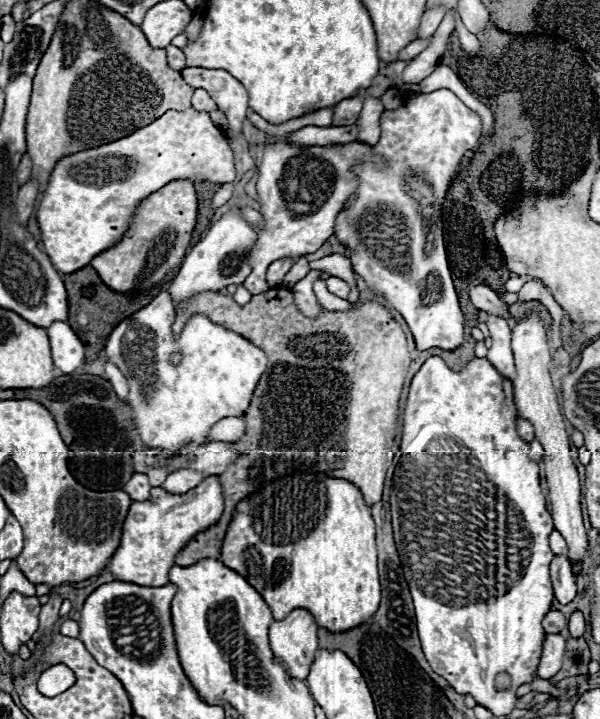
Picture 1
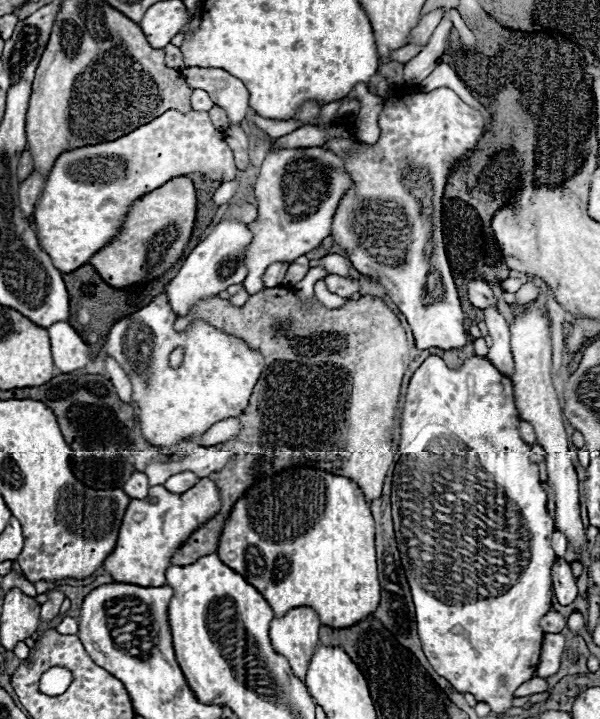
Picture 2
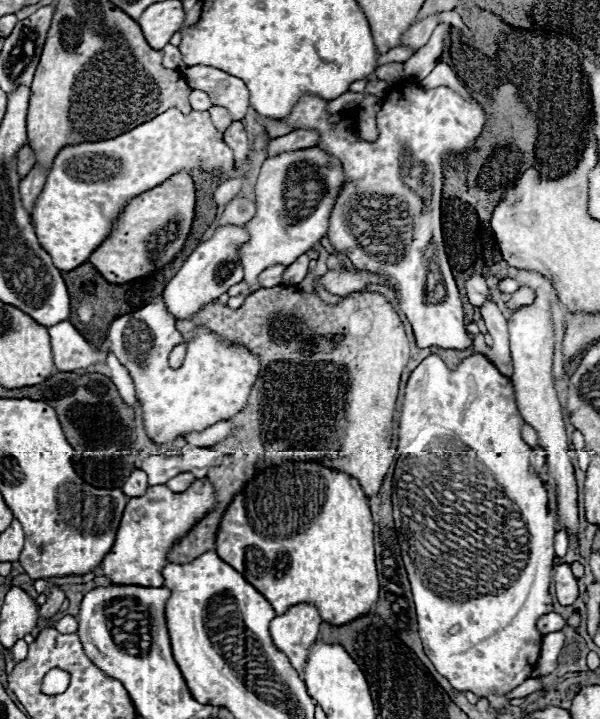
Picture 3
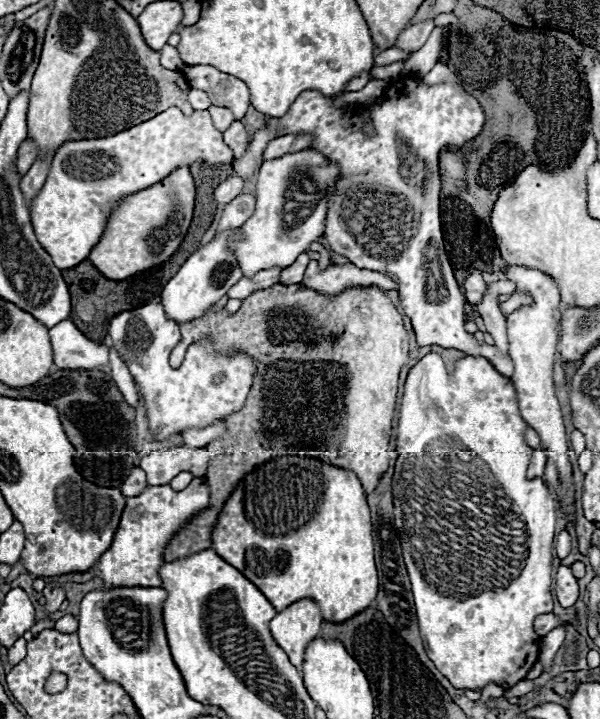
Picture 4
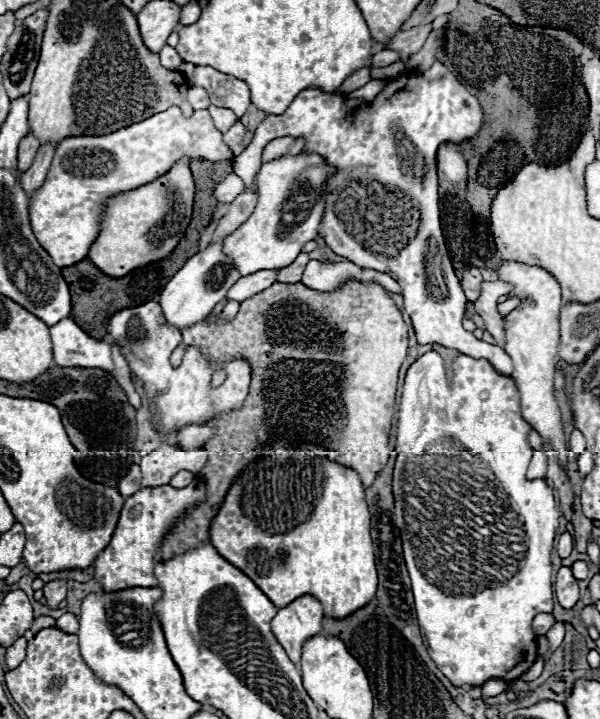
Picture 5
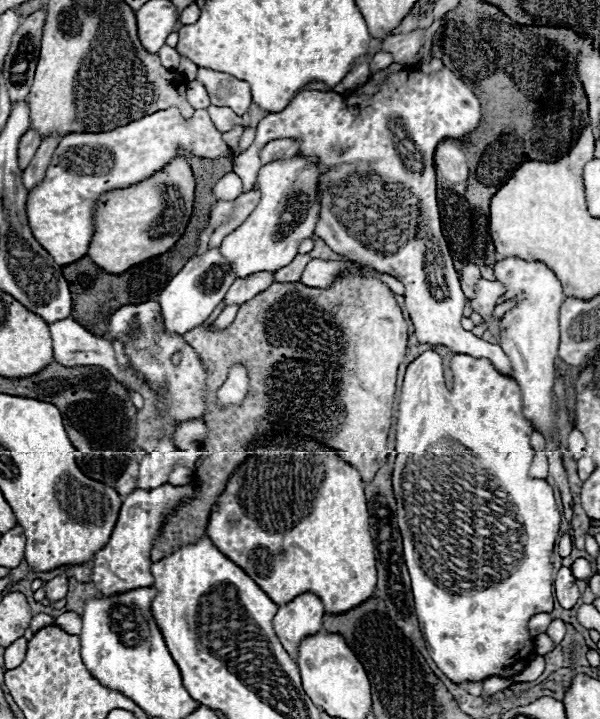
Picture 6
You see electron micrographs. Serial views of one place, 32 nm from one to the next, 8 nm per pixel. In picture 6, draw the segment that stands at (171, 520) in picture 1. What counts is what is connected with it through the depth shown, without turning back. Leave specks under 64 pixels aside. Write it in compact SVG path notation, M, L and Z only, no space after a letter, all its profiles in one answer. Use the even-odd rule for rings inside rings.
M162 484L156 490L134 490L132 494L126 496L110 540L94 556L94 568L92 568L90 578L96 584L100 596L114 596L120 592L152 586L152 582L154 582L152 574L150 574L152 542L164 522L164 516L170 510L174 510L176 506L180 506L180 502L184 498L192 498L192 494L196 494L194 484L192 486Z

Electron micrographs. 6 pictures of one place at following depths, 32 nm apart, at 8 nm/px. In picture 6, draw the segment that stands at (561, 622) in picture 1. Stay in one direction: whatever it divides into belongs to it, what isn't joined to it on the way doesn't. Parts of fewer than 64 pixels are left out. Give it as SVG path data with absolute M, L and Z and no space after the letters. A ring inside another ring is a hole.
M536 614L536 616L532 616L530 622L528 622L528 632L530 632L530 636L538 636L538 634L546 632L546 628L548 628L550 622L552 622L550 614Z

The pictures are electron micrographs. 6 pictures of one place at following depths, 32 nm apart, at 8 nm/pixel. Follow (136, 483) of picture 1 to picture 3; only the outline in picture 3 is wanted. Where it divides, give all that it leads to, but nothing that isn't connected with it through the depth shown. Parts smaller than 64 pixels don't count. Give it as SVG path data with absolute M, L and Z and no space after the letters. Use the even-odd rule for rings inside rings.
M134 470L130 474L130 478L124 482L122 486L122 492L128 496L128 498L138 498L140 494L144 494L144 490L148 488L148 482L146 482L146 474L142 470Z

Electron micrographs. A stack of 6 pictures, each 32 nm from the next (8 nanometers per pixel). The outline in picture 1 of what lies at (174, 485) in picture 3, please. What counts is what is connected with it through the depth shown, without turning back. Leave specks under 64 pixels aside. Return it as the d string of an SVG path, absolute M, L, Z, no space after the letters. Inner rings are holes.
M178 470L178 472L172 472L162 486L170 494L184 494L184 492L192 490L192 486L198 486L202 480L204 480L204 476L200 472L194 472L194 470Z

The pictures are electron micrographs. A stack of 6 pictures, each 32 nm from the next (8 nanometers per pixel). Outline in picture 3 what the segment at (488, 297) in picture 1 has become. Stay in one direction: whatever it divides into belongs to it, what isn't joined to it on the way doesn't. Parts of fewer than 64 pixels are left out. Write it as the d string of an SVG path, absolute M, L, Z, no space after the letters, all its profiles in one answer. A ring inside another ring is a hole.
M474 274L466 280L466 292L468 292L468 300L474 306L482 306L488 300L488 284L484 282L484 278L480 274Z

